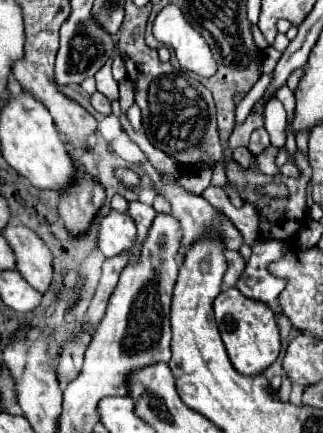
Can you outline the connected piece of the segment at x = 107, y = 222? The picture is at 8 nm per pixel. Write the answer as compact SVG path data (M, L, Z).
M112 210L100 222L98 248L106 258L118 256L122 252L134 252L136 246L136 224L128 214Z

